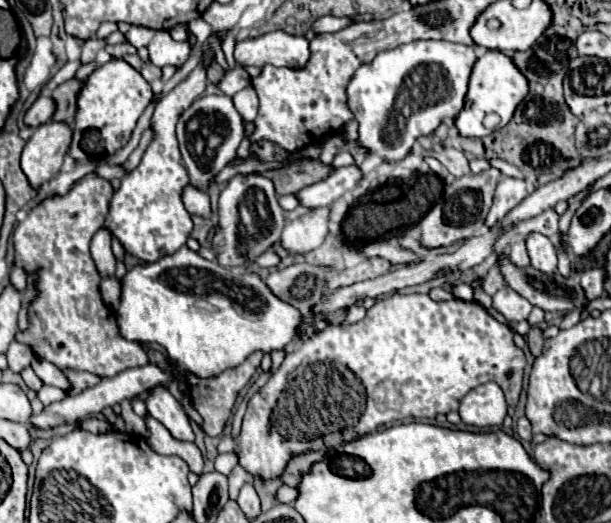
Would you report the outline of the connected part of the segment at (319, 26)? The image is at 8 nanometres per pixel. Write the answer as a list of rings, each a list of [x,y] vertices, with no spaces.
[[[323,16],[317,19],[311,29],[317,33],[332,33],[348,26],[350,22],[355,22],[355,19],[352,17],[334,17],[334,16]]]

